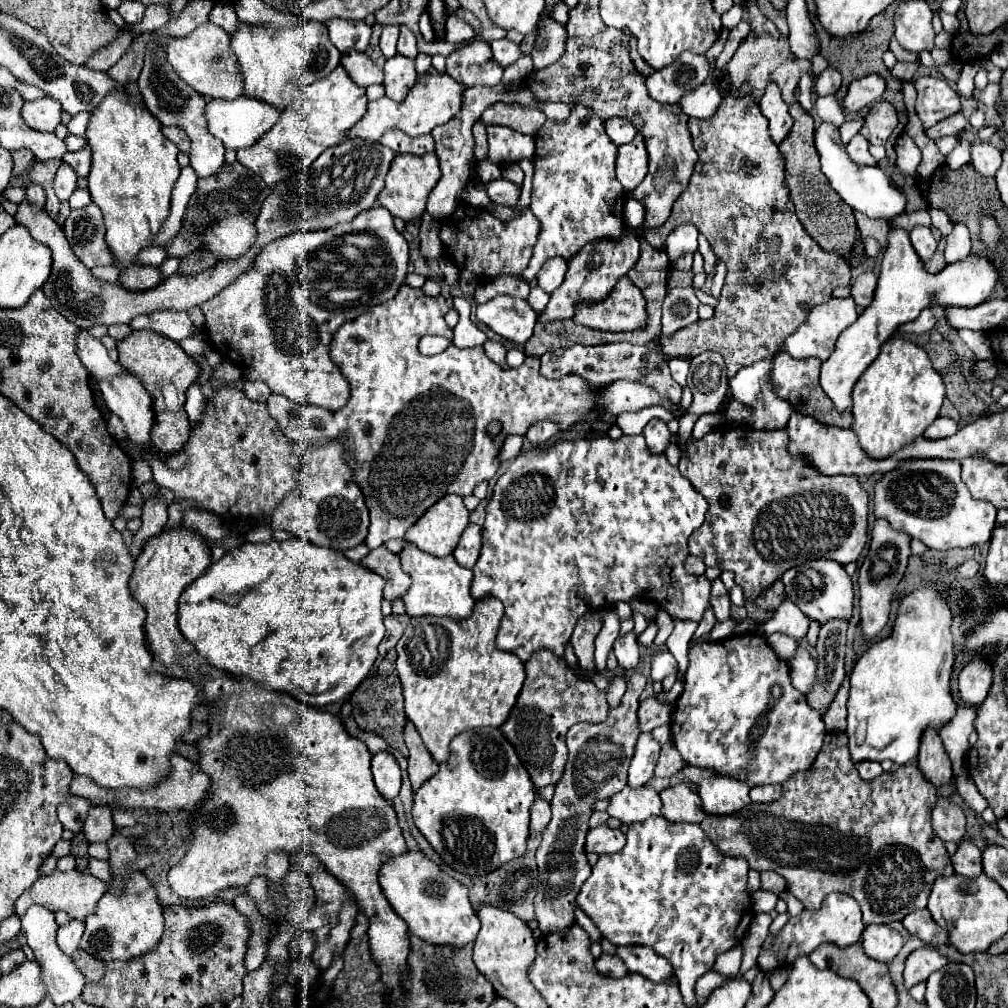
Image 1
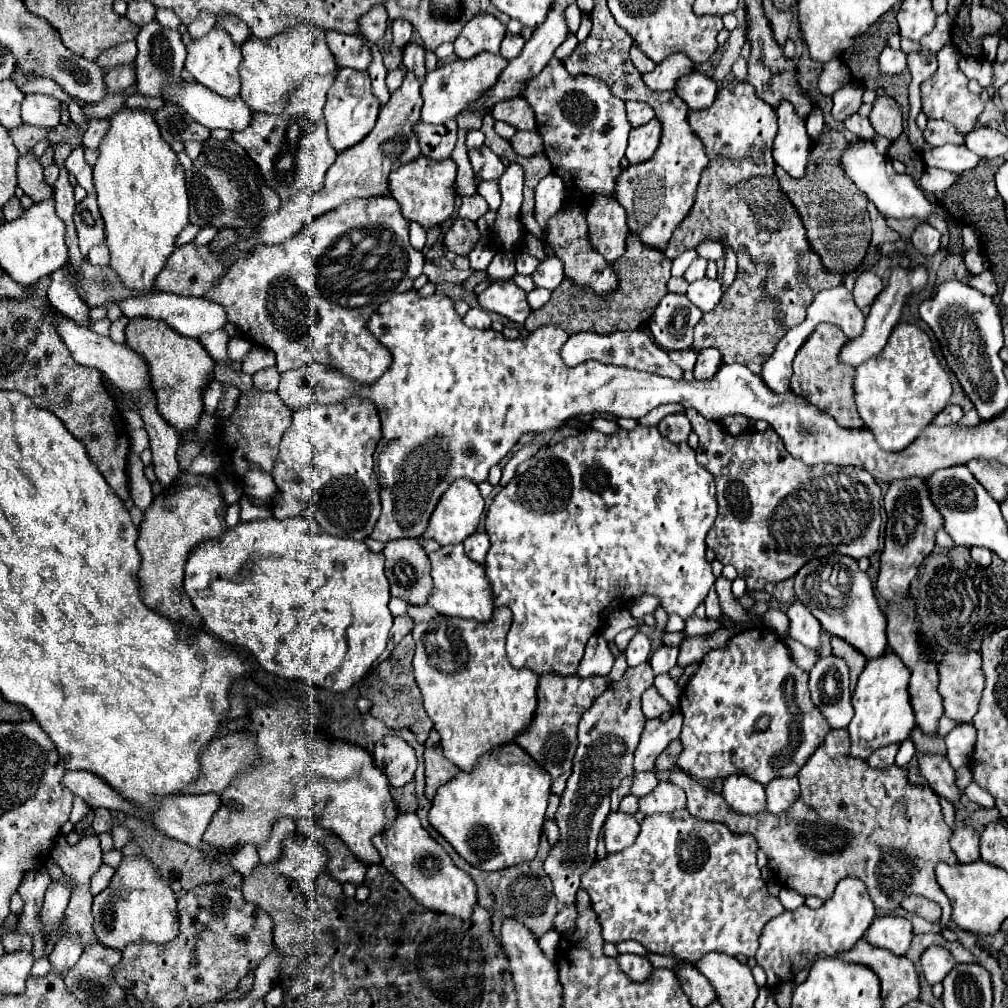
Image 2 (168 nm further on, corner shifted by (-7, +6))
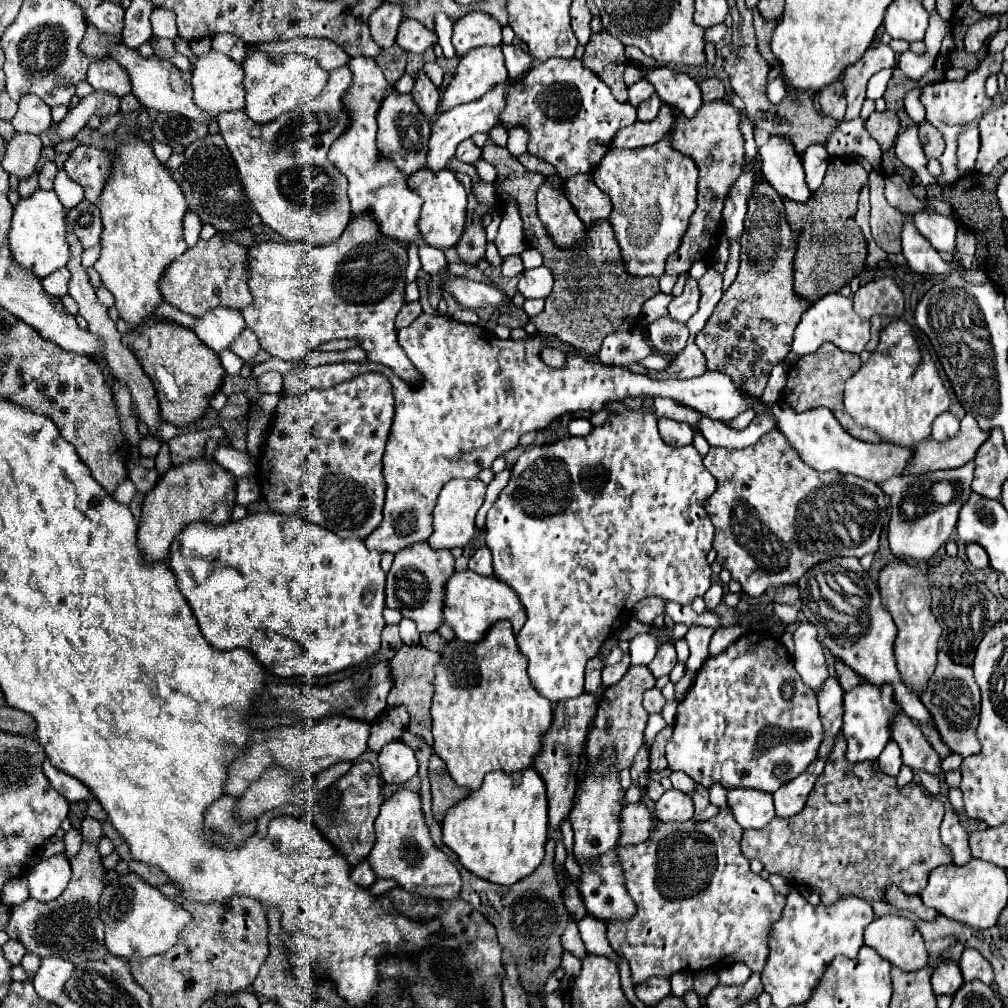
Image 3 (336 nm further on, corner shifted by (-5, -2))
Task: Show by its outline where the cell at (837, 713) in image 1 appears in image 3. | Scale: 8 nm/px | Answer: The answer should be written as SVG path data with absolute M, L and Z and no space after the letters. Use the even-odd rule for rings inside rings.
M842 660L836 662L836 674L838 674L838 680L840 680L840 686L844 688L844 692L852 690L854 686L858 686L862 682L862 678L852 670L848 668L846 664L842 664Z

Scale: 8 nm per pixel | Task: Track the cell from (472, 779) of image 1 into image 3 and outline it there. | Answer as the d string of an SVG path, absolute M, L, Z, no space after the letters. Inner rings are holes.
M526 768L514 774L506 772L486 774L480 790L470 792L466 800L462 800L456 808L450 808L442 824L442 834L444 844L458 854L464 868L468 868L472 874L488 882L500 886L512 886L518 880L530 876L540 866L544 858L544 846L548 840L548 800L546 800L546 786L540 774L534 768Z

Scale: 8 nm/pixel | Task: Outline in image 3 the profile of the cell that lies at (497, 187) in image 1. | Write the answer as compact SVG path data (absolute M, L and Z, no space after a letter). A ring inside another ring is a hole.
M466 138L462 144L458 144L458 150L456 150L458 160L462 160L466 164L474 164L480 156L482 156L482 150L474 144L472 138Z

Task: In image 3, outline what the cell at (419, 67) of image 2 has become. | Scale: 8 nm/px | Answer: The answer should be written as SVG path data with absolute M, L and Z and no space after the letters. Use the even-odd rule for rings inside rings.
M424 72L416 74L416 84L412 88L412 98L414 98L414 102L418 104L418 108L422 110L424 116L436 118L440 92L438 92L438 88L430 82L430 78Z

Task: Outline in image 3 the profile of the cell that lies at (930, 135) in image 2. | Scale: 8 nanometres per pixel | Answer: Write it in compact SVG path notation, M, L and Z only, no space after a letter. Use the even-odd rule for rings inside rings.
M922 122L918 126L918 134L920 134L920 144L922 150L928 158L940 158L944 152L944 138L938 130L932 128L930 122Z

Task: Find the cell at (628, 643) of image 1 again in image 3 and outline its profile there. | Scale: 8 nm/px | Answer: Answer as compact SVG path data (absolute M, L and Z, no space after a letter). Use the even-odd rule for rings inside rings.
M646 632L646 634L638 634L636 638L630 640L630 656L632 656L632 666L640 666L640 664L650 664L652 658L656 656L658 650L658 640L654 634Z

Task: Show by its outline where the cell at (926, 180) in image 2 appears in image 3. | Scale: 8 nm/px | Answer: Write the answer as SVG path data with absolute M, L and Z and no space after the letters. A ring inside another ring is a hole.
M990 54L976 72L970 72L964 80L942 80L942 82L930 82L926 86L922 86L920 90L920 102L924 104L926 108L926 120L936 128L940 130L940 134L944 136L946 140L946 150L940 158L940 164L944 168L944 174L938 176L938 184L954 184L958 180L958 172L956 172L956 138L958 134L970 124L970 122L976 122L990 106L992 106L992 98L986 96L984 92L984 82L990 74L998 74L1000 68L1002 68L1002 54Z

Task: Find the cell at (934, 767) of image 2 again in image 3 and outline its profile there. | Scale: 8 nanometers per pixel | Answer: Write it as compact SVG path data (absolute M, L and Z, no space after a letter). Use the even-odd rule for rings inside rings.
M902 710L896 712L890 724L890 738L900 746L902 760L914 772L926 770L932 774L940 774L940 758L934 748L926 742L918 724L914 724Z

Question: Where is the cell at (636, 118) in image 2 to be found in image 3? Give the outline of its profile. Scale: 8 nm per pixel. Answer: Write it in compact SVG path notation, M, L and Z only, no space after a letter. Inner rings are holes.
M658 94L650 96L650 100L644 100L644 102L636 108L636 112L638 112L638 120L642 120L642 122L650 122L650 120L654 120L656 114L658 114L658 110L660 110L660 106L662 106L662 102L660 102Z

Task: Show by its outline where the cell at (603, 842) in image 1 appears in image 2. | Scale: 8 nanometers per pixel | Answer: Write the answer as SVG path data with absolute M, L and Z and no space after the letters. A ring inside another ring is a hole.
M612 812L604 824L604 844L608 852L620 852L634 844L640 832L640 824L634 816L624 812Z

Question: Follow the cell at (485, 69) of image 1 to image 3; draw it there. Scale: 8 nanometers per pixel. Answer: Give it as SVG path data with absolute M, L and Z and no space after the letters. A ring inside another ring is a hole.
M470 12L454 24L452 44L458 56L476 46L498 46L502 44L502 26L486 12Z

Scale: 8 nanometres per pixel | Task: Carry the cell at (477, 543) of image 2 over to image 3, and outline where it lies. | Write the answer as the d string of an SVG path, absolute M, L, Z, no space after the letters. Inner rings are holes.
M486 546L478 548L478 550L476 550L476 554L470 558L468 568L470 568L472 572L476 572L476 574L492 576L492 572L494 572L494 570L492 570L492 554L490 554L490 550L488 550Z

